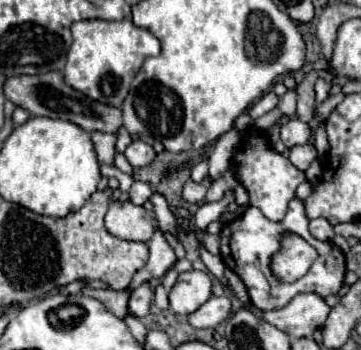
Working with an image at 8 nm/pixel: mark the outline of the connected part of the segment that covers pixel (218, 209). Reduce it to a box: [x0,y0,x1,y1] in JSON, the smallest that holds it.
[193,199,227,229]

